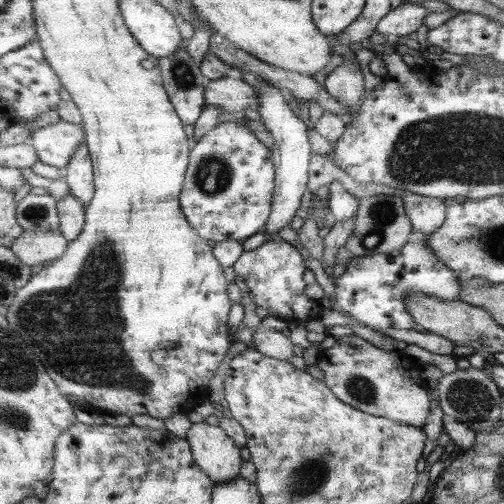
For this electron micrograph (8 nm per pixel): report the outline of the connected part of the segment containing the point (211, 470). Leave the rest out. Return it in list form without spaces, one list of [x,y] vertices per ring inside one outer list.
[[[205,422],[195,423],[189,429],[186,439],[190,441],[193,448],[194,459],[215,483],[227,482],[240,476],[244,463],[243,458],[241,458],[241,447],[225,432],[220,424],[212,426]]]

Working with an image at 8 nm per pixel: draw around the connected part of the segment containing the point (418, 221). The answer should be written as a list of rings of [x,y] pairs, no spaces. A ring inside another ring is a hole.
[[[403,191],[402,194],[407,198],[404,202],[405,212],[411,214],[412,225],[423,234],[433,234],[446,222],[448,207],[443,200],[414,192]]]

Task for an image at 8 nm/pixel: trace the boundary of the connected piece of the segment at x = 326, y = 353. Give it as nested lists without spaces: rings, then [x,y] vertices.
[[[353,333],[341,337],[332,347],[321,350],[316,365],[323,371],[327,386],[353,408],[417,428],[425,427],[430,419],[430,388],[421,378],[424,364],[403,350],[383,350]]]

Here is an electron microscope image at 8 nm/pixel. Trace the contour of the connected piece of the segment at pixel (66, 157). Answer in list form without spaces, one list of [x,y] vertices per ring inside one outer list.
[[[61,120],[33,131],[31,145],[43,163],[65,171],[83,141],[86,132],[82,125]]]

